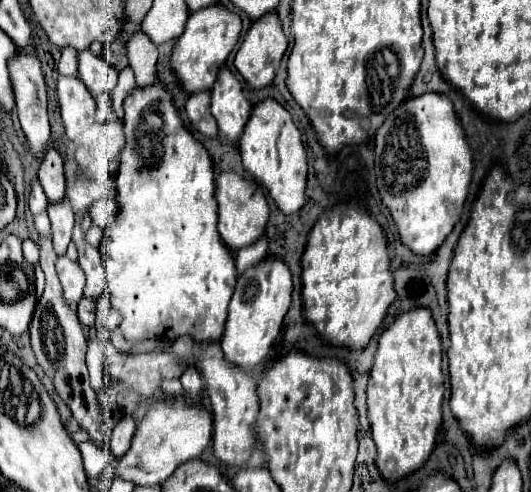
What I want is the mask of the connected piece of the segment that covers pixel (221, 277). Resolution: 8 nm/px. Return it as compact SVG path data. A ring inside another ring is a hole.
M157 78L153 84L135 88L127 102L125 102L125 116L123 116L123 134L125 134L125 146L121 152L121 164L119 164L119 174L117 174L117 192L119 192L119 214L115 218L115 222L109 226L109 230L105 232L105 250L107 250L107 260L105 260L105 268L107 268L107 296L111 300L111 304L121 312L123 320L121 320L121 332L127 340L143 340L143 338L169 338L175 340L183 334L193 336L195 340L219 340L223 336L223 328L225 328L225 318L227 318L227 306L233 294L233 286L235 286L235 278L237 278L237 270L235 270L235 258L231 254L231 250L223 244L223 240L219 238L217 232L217 204L215 204L215 170L213 170L213 162L209 152L203 148L201 142L197 142L193 138L193 134L185 128L179 110L173 102L173 96L167 88L167 84ZM145 114L159 114L161 116L161 128L153 130L149 126L143 126L143 116Z

